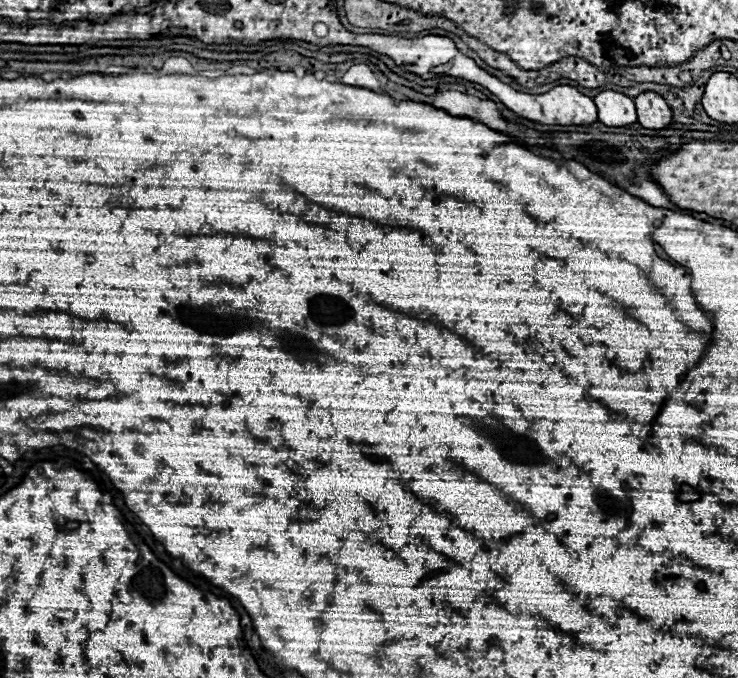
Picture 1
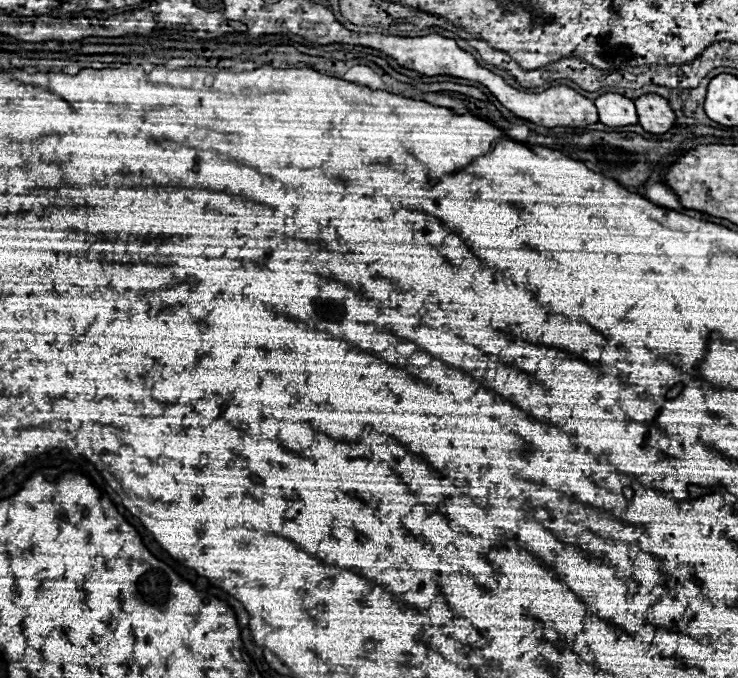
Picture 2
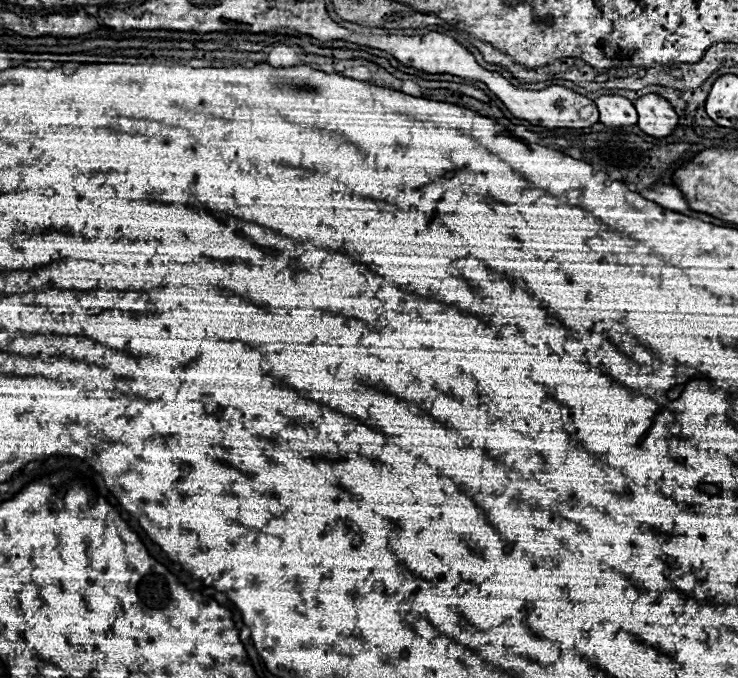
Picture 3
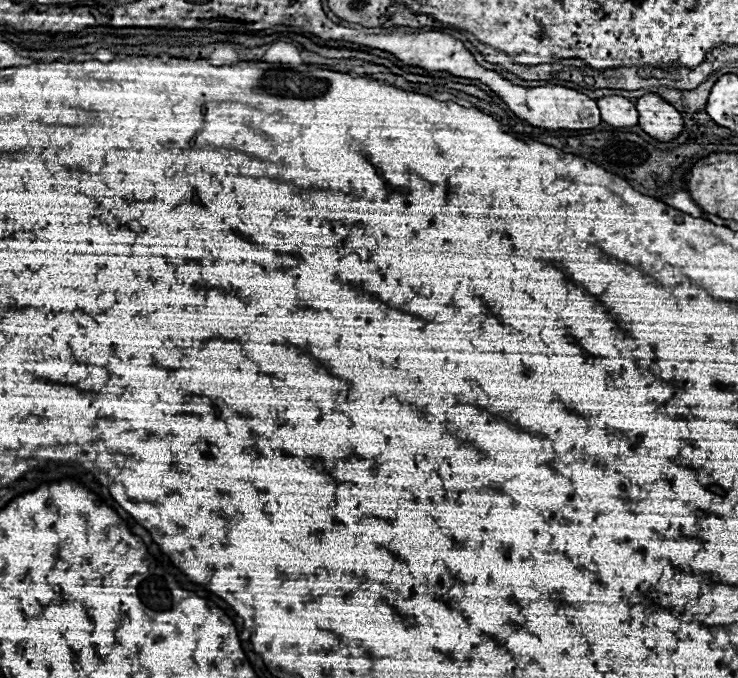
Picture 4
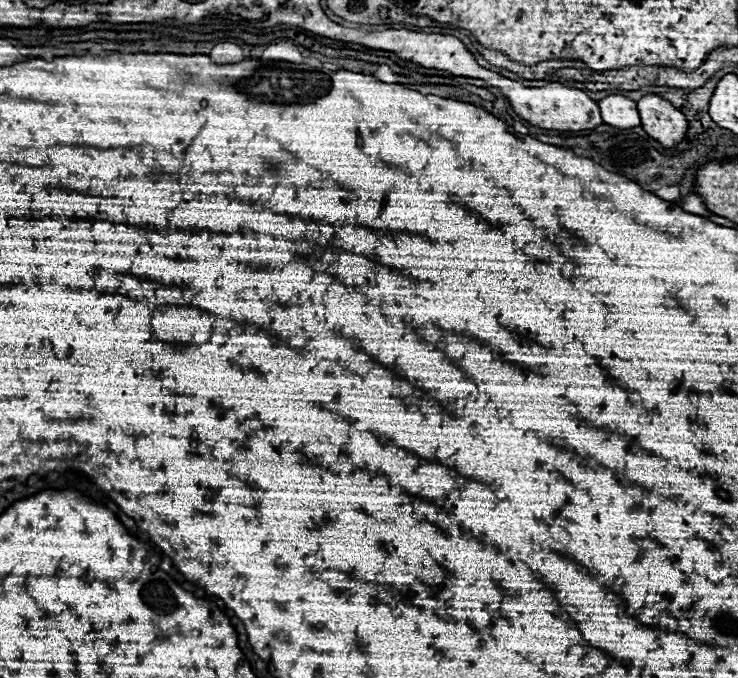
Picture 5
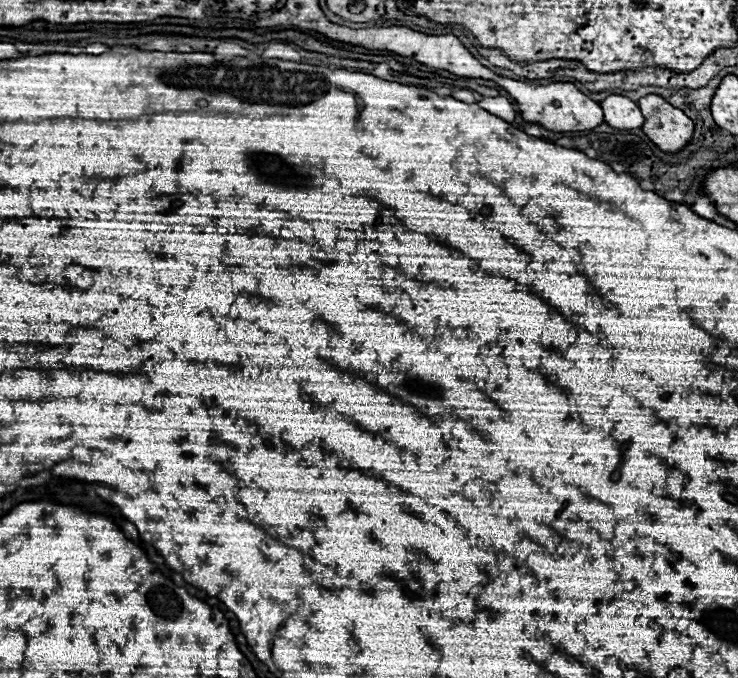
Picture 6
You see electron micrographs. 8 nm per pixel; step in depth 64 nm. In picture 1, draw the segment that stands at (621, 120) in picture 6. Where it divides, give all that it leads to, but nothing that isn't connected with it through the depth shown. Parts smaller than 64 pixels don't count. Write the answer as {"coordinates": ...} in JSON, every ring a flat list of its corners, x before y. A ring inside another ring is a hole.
{"coordinates":[[600,92,594,102,598,106,598,120,606,126,626,126,636,122,634,100,620,92]]}

